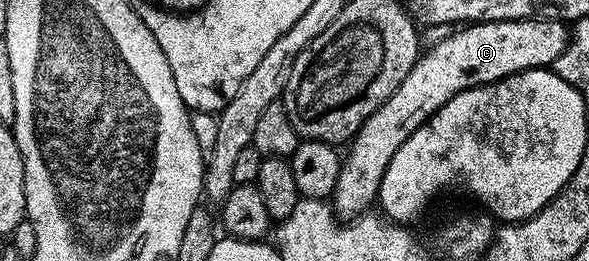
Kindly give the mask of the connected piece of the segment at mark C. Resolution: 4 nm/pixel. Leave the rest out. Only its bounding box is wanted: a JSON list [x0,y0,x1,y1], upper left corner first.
[333,16,570,215]

